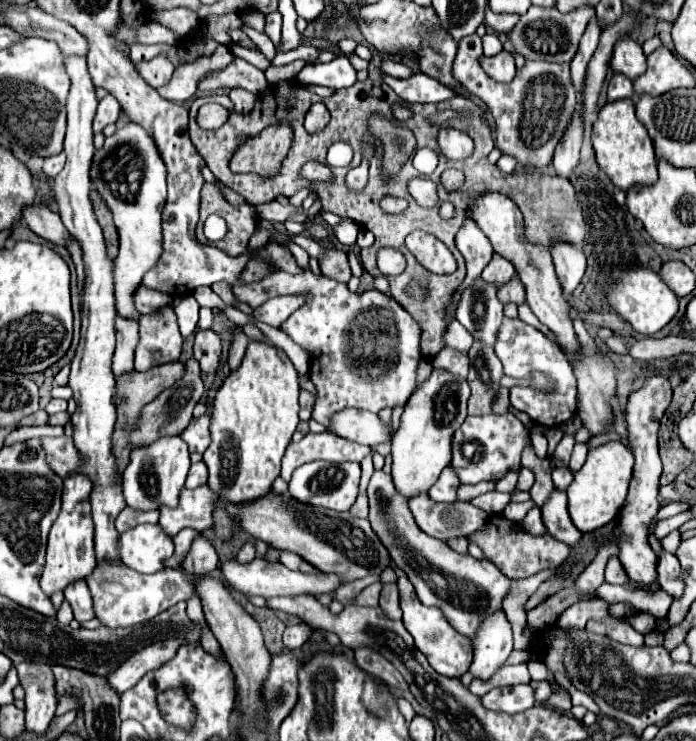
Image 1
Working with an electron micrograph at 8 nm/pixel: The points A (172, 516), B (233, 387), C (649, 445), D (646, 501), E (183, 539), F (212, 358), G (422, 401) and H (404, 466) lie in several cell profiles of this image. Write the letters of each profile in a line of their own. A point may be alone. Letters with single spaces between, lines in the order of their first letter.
A
B
C D
E
F
G H

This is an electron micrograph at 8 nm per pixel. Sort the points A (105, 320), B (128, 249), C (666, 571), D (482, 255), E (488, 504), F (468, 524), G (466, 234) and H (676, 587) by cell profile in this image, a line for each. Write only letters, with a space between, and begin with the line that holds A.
A
B
C H
D G
E
F

